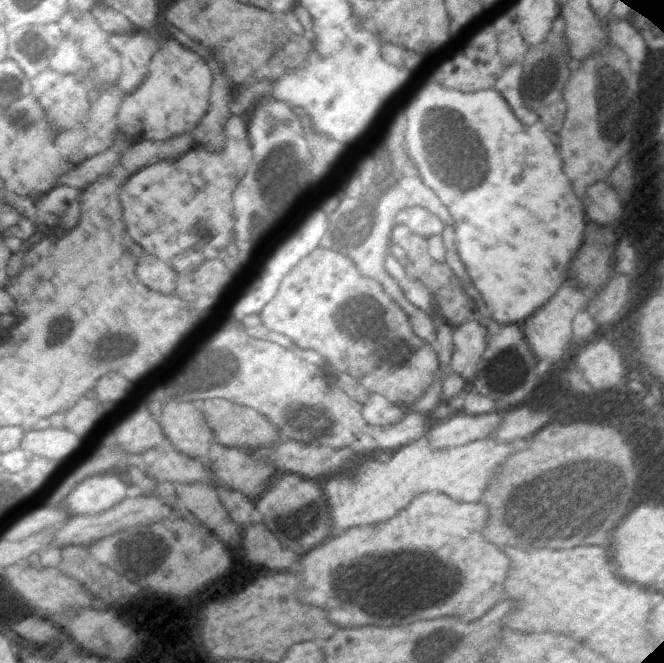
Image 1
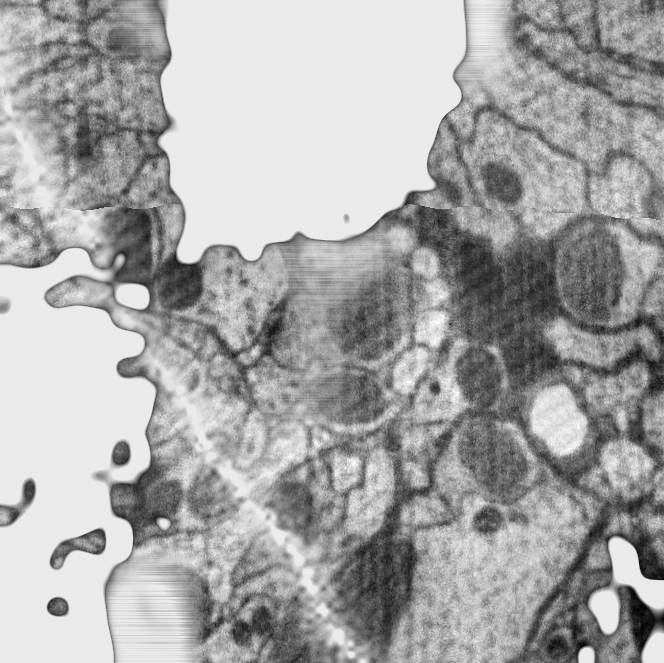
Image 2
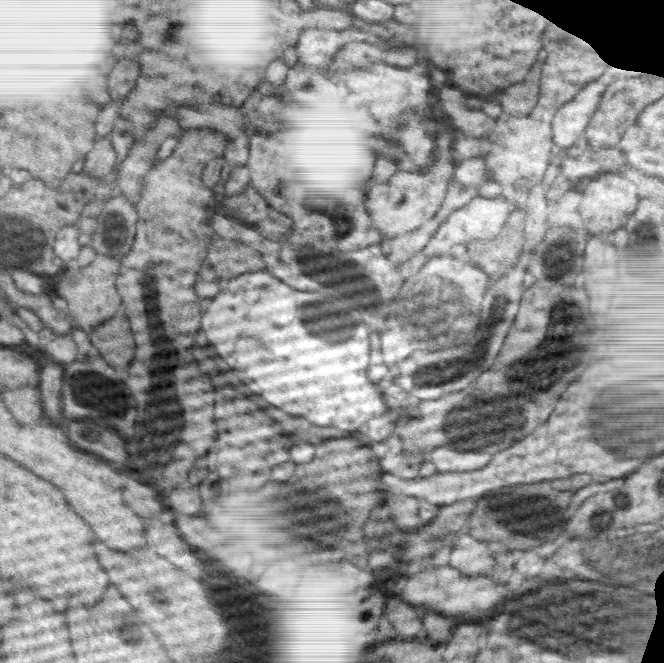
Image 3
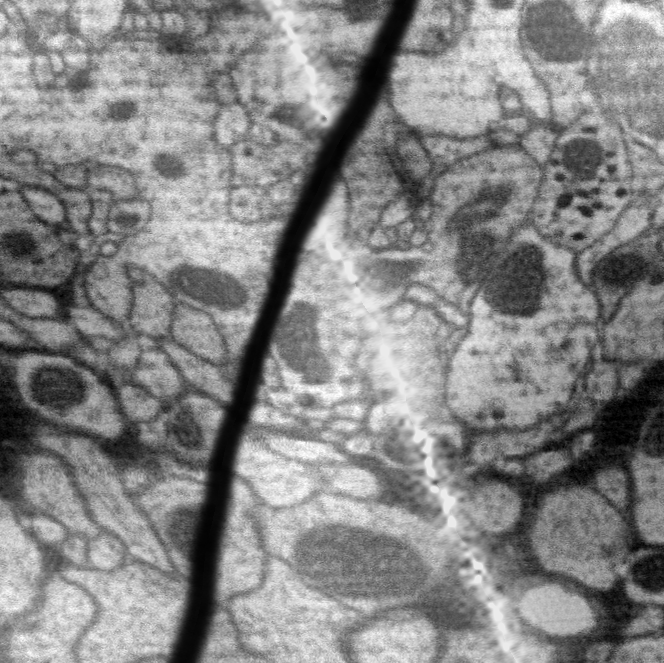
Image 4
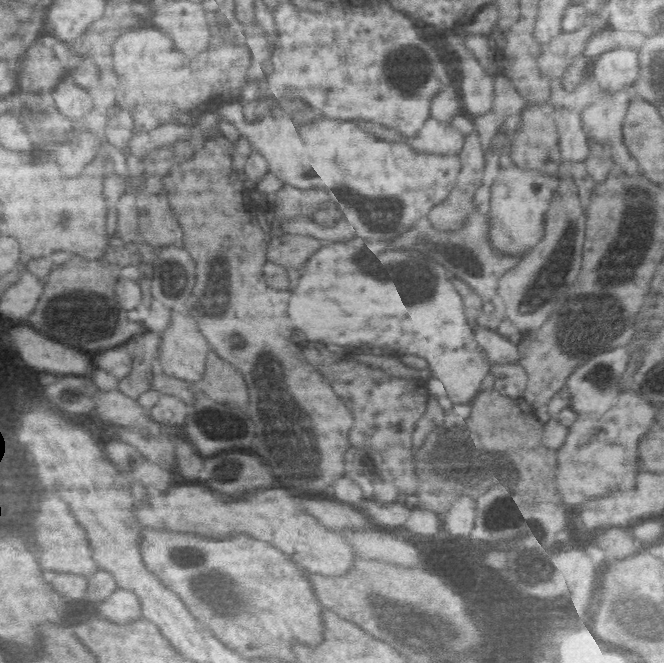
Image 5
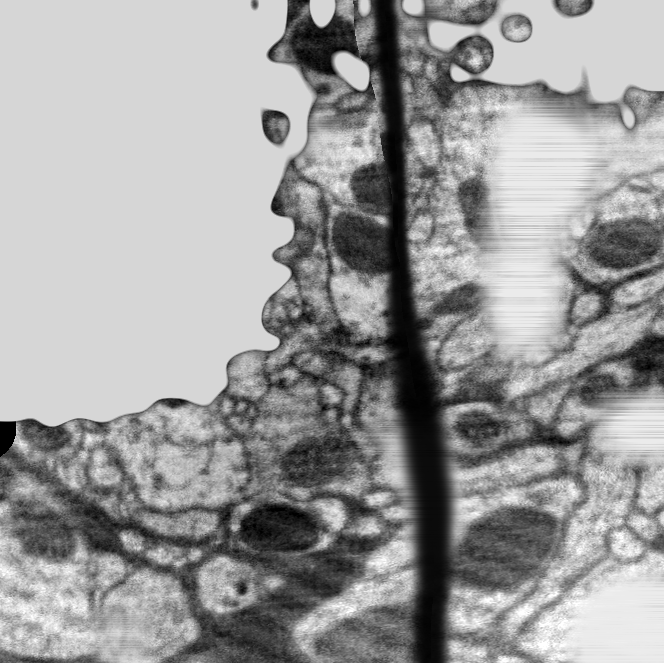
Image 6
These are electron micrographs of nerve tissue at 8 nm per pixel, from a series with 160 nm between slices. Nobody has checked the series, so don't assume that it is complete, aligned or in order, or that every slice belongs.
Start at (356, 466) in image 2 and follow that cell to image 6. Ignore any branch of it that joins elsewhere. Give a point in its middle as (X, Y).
(107, 474)

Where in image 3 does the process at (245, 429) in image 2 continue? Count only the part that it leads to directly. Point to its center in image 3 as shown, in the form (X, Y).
(447, 458)

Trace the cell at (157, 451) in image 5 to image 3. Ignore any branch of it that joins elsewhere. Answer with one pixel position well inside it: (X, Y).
(11, 368)

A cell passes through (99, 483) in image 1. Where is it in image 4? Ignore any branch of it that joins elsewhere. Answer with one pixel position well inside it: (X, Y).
(30, 302)

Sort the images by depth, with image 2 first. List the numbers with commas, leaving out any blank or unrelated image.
2, 3, 5, 6, 4, 1

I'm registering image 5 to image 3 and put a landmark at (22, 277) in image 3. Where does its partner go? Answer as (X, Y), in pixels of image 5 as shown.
(102, 345)

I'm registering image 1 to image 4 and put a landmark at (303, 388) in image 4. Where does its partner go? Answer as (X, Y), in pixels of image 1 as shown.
(386, 385)

